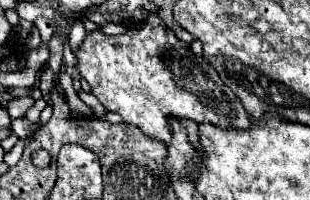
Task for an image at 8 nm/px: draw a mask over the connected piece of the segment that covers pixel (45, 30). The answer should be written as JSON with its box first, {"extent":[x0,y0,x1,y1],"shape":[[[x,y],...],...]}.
{"extent":[34,17,54,47],"shape":[[[40,17],[40,19],[38,19],[38,21],[34,21],[34,23],[36,23],[36,27],[38,27],[40,35],[42,35],[42,43],[40,43],[40,47],[48,47],[48,41],[52,39],[52,33],[54,33],[52,23],[50,23],[50,21],[46,21],[44,17]]]}

